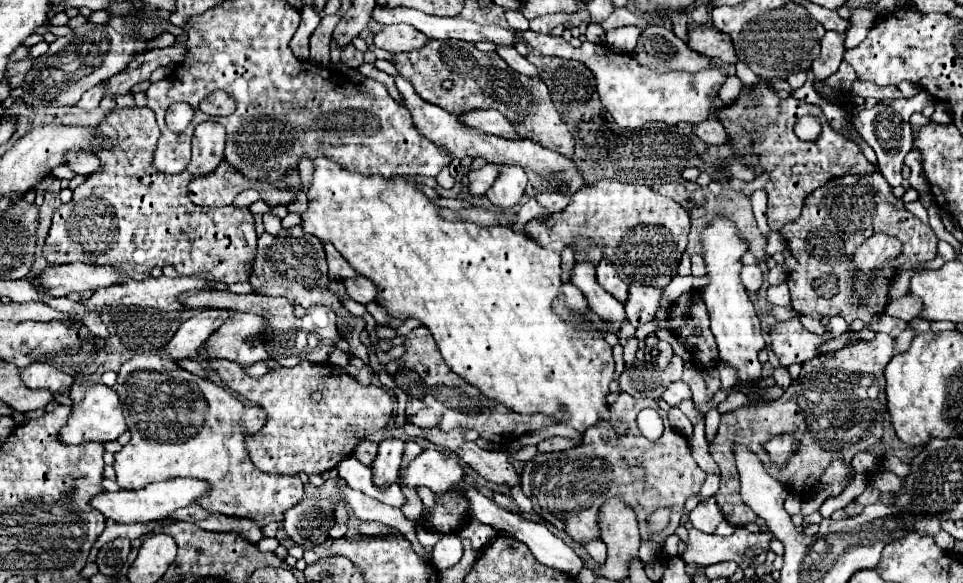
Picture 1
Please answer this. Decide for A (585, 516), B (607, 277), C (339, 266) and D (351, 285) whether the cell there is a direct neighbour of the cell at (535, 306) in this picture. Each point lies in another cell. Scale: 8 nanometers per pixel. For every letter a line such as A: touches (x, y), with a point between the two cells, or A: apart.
A: touches (600, 422)
B: apart
C: touches (341, 256)
D: touches (373, 284)

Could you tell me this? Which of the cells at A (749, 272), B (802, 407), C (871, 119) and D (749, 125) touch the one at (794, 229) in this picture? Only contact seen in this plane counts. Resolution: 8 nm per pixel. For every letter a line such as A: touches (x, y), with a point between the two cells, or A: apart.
A: apart
B: touches (869, 339)
C: touches (884, 179)
D: touches (822, 186)

